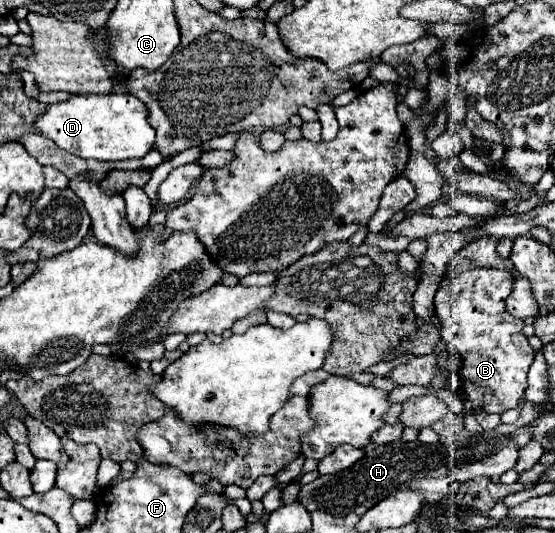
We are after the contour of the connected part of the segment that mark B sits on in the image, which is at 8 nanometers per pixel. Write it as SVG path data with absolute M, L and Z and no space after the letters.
M473 268L451 282L445 282L435 296L435 310L437 316L441 316L443 330L441 336L449 350L461 358L461 364L453 362L451 366L451 380L457 384L457 390L463 392L463 408L469 414L475 412L489 412L489 414L503 414L505 410L517 408L519 400L525 396L527 388L527 372L533 364L535 352L531 344L527 342L527 336L523 334L523 320L513 318L505 310L505 300L513 290L513 276L507 270L495 270L495 268Z

